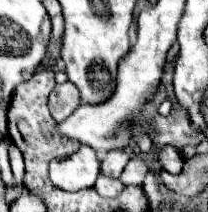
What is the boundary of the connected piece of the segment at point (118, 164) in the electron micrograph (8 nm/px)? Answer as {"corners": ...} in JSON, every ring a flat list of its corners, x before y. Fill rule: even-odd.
{"corners":[[113,149,113,151,107,151,101,159,101,173,107,175,107,177,119,177,121,171,125,169,129,161,129,155,121,149]]}

